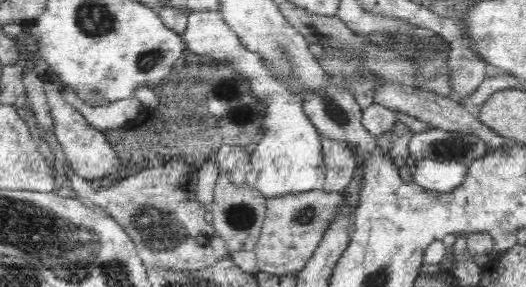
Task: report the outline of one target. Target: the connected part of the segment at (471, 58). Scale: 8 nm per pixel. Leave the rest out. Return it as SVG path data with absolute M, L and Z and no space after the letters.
M454 39L449 42L447 64L450 66L450 86L453 95L466 97L474 93L478 86L488 77L488 62L478 53L472 52L466 44L467 39Z

